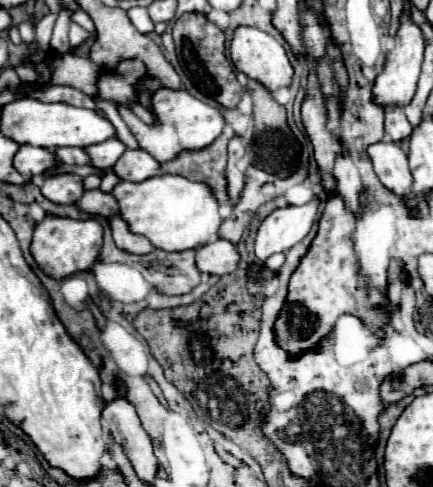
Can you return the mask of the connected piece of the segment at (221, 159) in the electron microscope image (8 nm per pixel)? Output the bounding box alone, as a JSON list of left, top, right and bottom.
[161,133,233,207]

